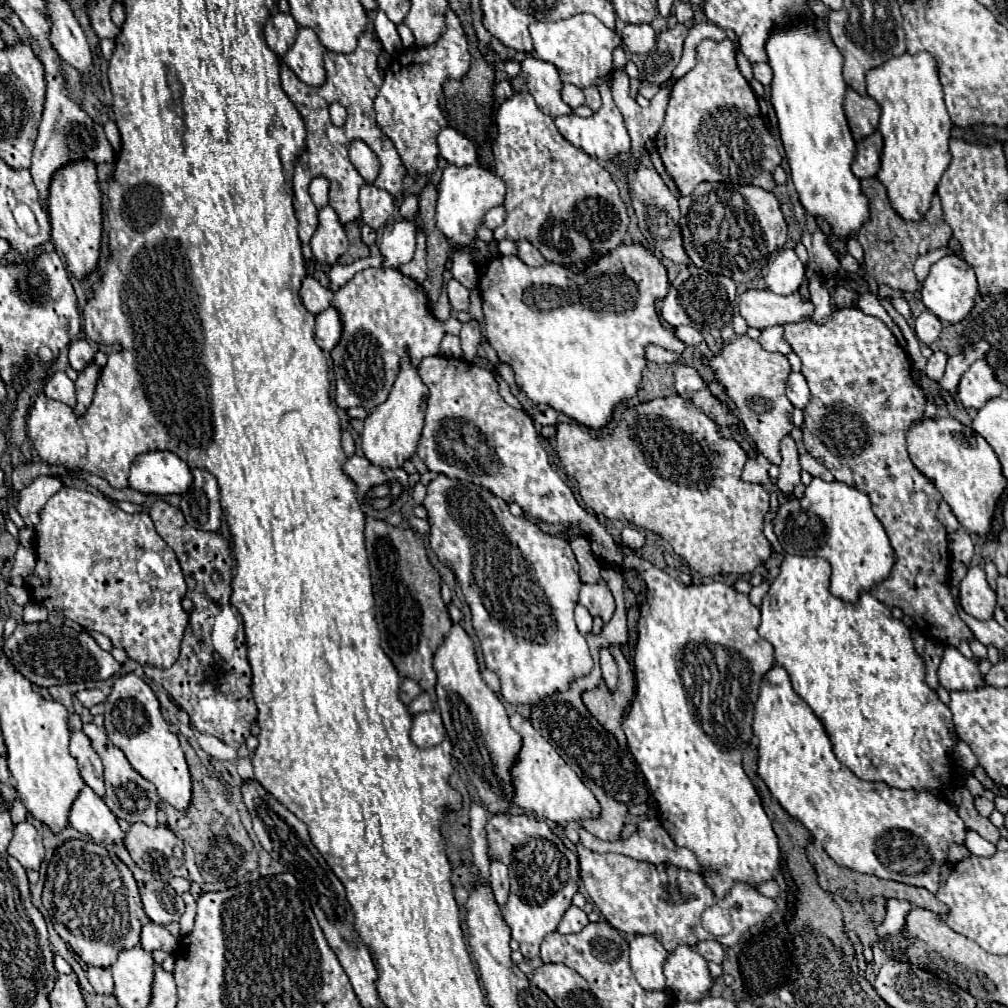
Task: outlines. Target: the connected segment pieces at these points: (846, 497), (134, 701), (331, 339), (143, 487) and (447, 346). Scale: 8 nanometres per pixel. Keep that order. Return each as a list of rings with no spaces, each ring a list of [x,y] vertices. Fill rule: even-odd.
[[[812,479],[802,499],[790,497],[778,507],[772,523],[778,543],[786,553],[822,557],[830,563],[830,593],[850,603],[856,603],[860,593],[868,591],[874,583],[884,581],[896,563],[890,539],[872,513],[870,499],[846,483]]]
[[[128,673],[116,679],[112,693],[108,695],[104,705],[106,705],[104,727],[110,743],[126,755],[132,769],[136,769],[144,779],[156,785],[158,795],[166,803],[170,803],[178,811],[186,811],[192,801],[192,781],[188,765],[180,741],[164,721],[158,699],[152,693],[152,689],[140,677]]]
[[[332,307],[316,315],[316,343],[322,349],[332,351],[338,345],[340,337],[342,337],[342,321],[338,309]]]
[[[148,451],[134,461],[130,469],[130,487],[140,493],[186,493],[194,479],[188,463],[172,451]]]
[[[446,333],[444,339],[442,339],[442,345],[440,345],[440,355],[442,357],[462,357],[460,337]]]

